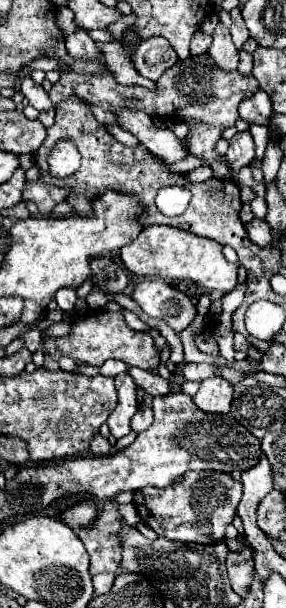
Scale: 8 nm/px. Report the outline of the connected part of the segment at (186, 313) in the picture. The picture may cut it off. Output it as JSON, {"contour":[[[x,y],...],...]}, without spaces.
{"contour":[[[150,279],[136,285],[132,299],[148,313],[162,317],[176,333],[184,331],[196,317],[196,305],[192,299],[162,279]]]}

